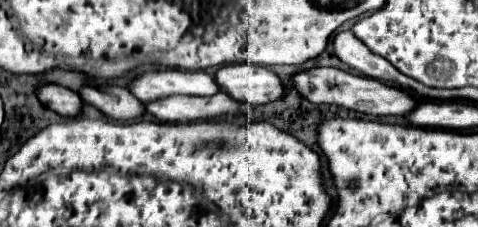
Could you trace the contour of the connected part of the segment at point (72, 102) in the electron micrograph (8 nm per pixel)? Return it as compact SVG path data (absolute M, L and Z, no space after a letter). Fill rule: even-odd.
M42 84L40 88L36 88L36 96L44 106L62 116L76 116L82 106L82 98L78 96L78 92L72 92L58 84Z

